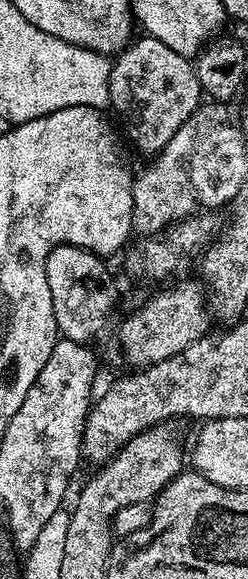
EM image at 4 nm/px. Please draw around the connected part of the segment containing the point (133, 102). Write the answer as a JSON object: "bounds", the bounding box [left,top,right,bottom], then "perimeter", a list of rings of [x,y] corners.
{"bounds":[109,34,203,158],"perimeter":[[[145,34],[142,37],[142,40],[134,39],[116,53],[109,79],[109,102],[112,111],[117,111],[117,116],[121,119],[120,127],[123,132],[125,127],[124,135],[127,140],[129,135],[130,142],[145,155],[145,158],[152,158],[165,149],[167,142],[171,142],[171,138],[186,122],[194,119],[196,112],[193,111],[196,110],[197,103],[203,100],[203,93],[197,69],[190,57],[175,54],[171,46],[163,46],[163,42],[159,42],[153,36]]]}

